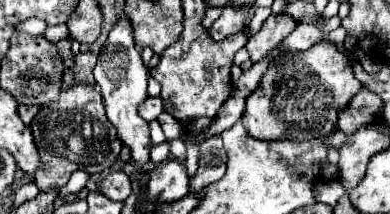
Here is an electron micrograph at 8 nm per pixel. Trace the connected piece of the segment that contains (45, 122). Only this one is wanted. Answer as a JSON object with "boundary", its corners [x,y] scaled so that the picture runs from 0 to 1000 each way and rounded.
{"boundary":[[[195,388],[164,416],[144,481],[108,500],[97,547],[77,575],[77,603],[108,743],[108,780],[87,808],[87,846],[103,883],[164,874],[179,818],[200,790],[221,808],[262,808],[297,762],[308,715],[297,603],[272,547],[262,444],[236,397]]]}

